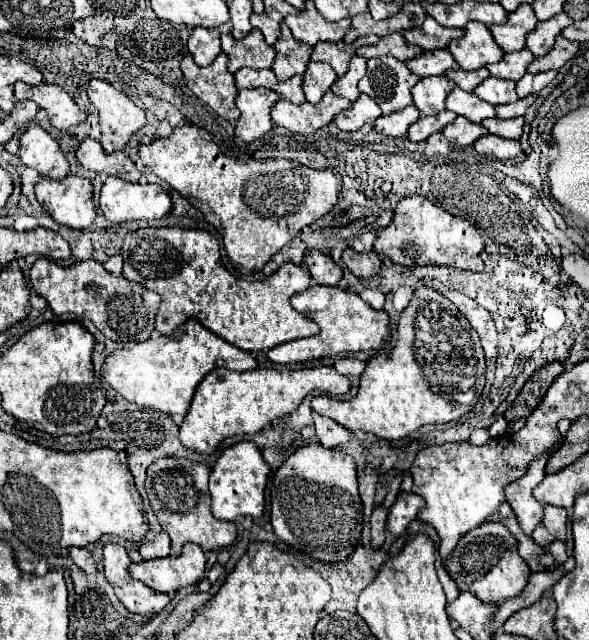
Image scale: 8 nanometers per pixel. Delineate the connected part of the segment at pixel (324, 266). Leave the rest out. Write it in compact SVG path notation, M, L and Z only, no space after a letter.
M306 250L304 262L316 284L338 286L338 282L342 278L342 268L328 254L324 254L320 250Z

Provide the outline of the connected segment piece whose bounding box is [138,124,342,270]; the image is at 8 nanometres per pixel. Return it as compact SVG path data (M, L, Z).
M194 124L176 126L168 138L140 144L142 162L174 190L178 190L222 234L228 258L246 270L262 266L304 226L328 214L342 188L342 178L332 170L312 170L296 160L240 162L222 154L212 136Z

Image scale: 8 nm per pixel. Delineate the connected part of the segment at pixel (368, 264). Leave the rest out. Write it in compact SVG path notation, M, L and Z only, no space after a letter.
M346 248L342 252L344 264L350 268L350 272L358 278L370 278L380 274L382 260L376 252L354 252L352 248Z

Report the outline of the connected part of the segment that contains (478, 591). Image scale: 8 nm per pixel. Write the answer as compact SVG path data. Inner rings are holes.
M498 522L482 524L462 536L444 568L448 576L456 578L460 592L472 592L488 604L500 604L502 600L518 596L530 578L530 568L516 550L516 538Z

